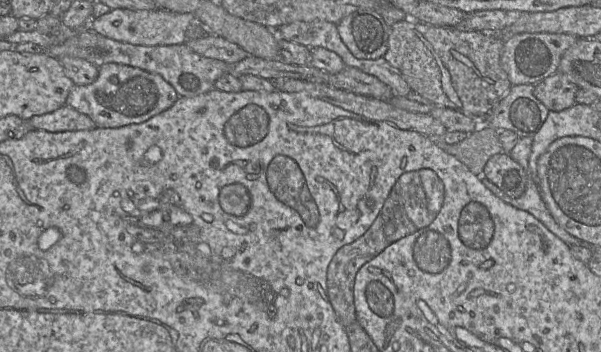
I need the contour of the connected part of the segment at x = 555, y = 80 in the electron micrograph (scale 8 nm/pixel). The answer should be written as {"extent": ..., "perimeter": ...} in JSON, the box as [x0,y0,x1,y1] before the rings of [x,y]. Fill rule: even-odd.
{"extent":[534,71,579,112],"perimeter":[[[557,71],[534,86],[534,96],[549,111],[559,112],[575,104],[579,87]]]}

